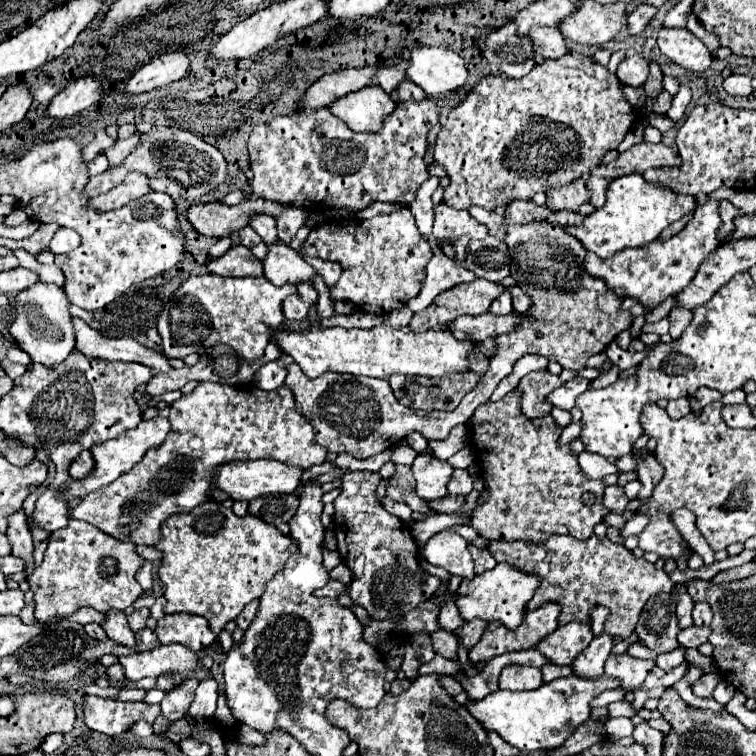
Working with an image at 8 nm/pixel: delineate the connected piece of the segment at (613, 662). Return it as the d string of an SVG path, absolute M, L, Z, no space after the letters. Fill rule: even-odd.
M624 652L624 654L610 654L604 666L604 672L610 678L620 678L624 688L636 688L644 682L652 666L654 666L652 660L638 660Z

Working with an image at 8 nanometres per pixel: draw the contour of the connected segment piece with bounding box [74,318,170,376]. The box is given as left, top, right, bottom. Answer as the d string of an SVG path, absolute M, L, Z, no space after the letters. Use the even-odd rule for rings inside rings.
M74 318L76 330L76 350L88 358L116 360L116 362L140 362L152 370L152 374L162 374L170 370L168 358L160 352L154 352L134 338L106 338L100 332L92 330L80 318Z

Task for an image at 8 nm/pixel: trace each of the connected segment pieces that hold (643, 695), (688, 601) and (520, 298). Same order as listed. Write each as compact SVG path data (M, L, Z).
M654 688L654 690L636 690L636 692L634 692L634 702L632 702L634 710L640 710L640 708L642 708L642 704L644 704L644 700L648 700L648 698L660 698L660 694L662 694L664 690L666 690L666 688Z
M680 584L678 588L676 588L676 616L678 616L678 624L680 624L680 628L688 628L688 624L692 624L692 616L690 616L690 612L692 612L692 606L694 606L694 600L692 600L692 596L686 592L686 586L684 584Z
M512 286L512 288L508 288L508 292L512 294L512 304L514 304L514 310L518 310L518 312L526 312L528 308L530 308L530 298L520 290L520 288L516 288L516 286Z

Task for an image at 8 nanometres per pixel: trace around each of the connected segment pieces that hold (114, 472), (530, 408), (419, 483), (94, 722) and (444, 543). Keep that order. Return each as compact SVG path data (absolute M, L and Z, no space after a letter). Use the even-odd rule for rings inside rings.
M150 418L150 420L142 420L132 432L122 432L116 440L106 440L104 444L94 444L90 448L92 452L92 458L96 460L96 468L92 472L92 476L86 476L84 480L72 480L66 488L64 488L64 496L70 500L70 498L84 498L86 494L102 488L102 486L108 486L110 482L114 482L120 474L128 472L132 466L136 466L142 456L154 448L154 446L160 446L166 438L166 434L170 432L170 422L166 418Z
M548 370L526 374L518 384L518 388L522 390L522 412L524 412L524 416L528 416L528 418L548 416L552 410L552 404L546 400L546 396L562 384L564 382L558 376L552 376Z
M422 452L412 462L412 472L416 478L416 494L422 500L438 500L448 494L446 484L454 472L448 462L438 460L432 452Z
M84 696L82 704L84 704L86 726L106 736L118 736L140 720L154 724L156 716L160 714L158 704L146 704L146 702L118 702L98 696Z
M442 530L434 534L422 548L422 556L430 564L442 566L450 574L462 576L466 580L474 578L474 564L468 552L468 542L452 530Z

